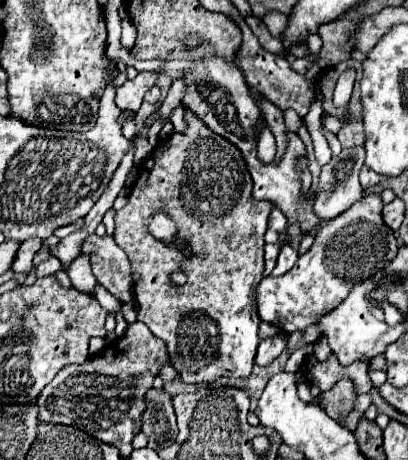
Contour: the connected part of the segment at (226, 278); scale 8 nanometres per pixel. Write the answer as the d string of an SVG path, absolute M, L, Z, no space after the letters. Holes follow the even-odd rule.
M185 110L185 122L187 128L183 132L173 132L163 140L157 152L139 166L139 176L131 188L129 202L115 214L113 238L129 256L131 272L139 274L135 282L137 320L147 324L155 336L165 340L169 360L181 374L183 382L211 382L219 376L245 378L251 374L259 344L257 328L261 320L257 316L255 286L263 278L263 236L273 204L269 200L253 198L253 180L241 152L237 152L237 146L227 138L213 134L213 130L209 130L201 118L189 114L189 110ZM157 212L167 212L175 222L175 240L179 240L181 246L173 244L167 248L165 242L151 238L147 220ZM173 272L183 272L187 282L183 286L173 284Z

